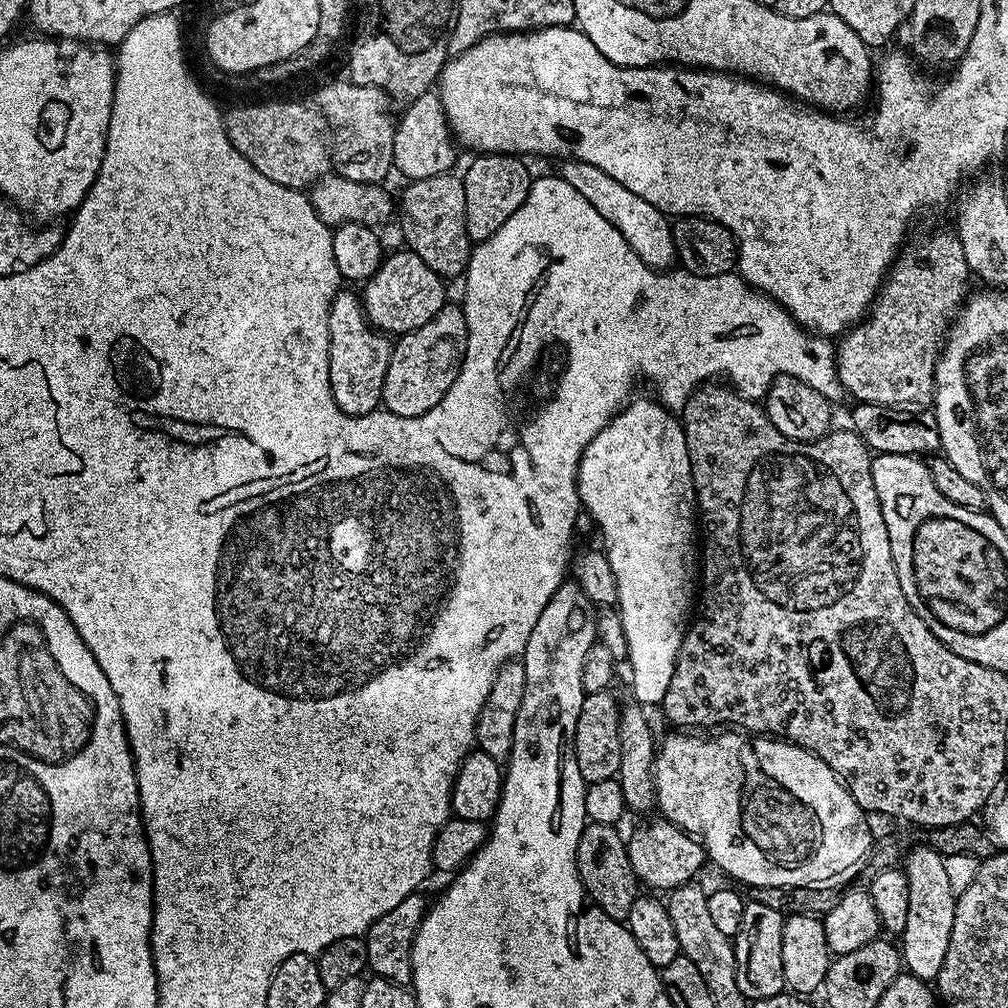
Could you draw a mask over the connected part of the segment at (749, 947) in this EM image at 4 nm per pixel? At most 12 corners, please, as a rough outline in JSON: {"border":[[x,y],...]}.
{"border":[[745,903],[734,937],[748,999],[785,991],[782,926],[772,904]]}

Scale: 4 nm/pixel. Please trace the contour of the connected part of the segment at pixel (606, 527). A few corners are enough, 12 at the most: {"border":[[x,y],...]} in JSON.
{"border":[[629,399],[576,489],[618,582],[631,699],[663,705],[698,592],[683,423]]}

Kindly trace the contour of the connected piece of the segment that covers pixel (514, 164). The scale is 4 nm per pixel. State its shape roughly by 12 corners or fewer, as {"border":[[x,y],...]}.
{"border":[[485,152],[462,172],[466,234],[490,238],[526,202],[519,155]]}

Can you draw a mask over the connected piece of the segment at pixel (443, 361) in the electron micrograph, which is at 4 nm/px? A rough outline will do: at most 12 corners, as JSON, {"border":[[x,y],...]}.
{"border":[[445,303],[393,343],[383,407],[426,414],[454,386],[468,327]]}

